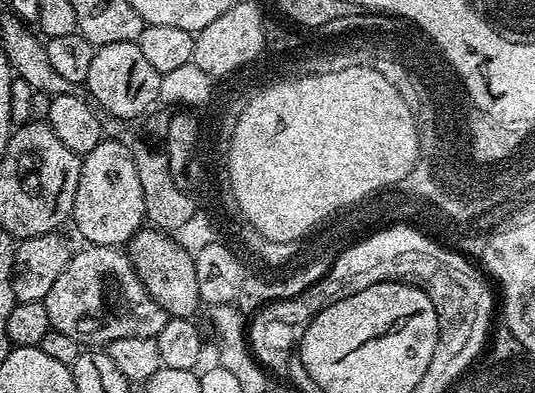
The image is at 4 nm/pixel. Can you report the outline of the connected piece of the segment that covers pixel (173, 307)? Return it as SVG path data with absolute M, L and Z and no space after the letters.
M143 227L130 238L128 242L128 256L131 263L134 264L134 270L140 279L140 283L144 283L148 295L160 305L162 310L170 317L184 317L190 319L195 316L193 313L197 311L198 307L200 308L194 259L189 252L186 254L170 237L173 236L167 235L157 228Z

